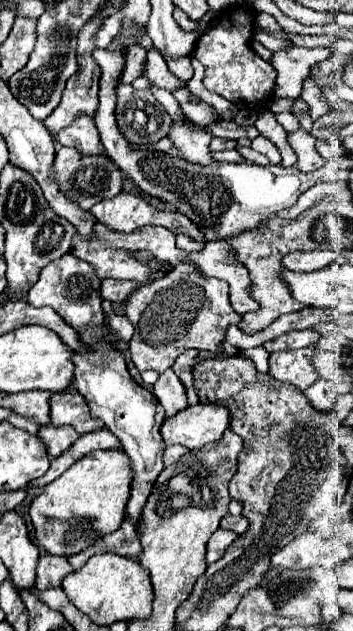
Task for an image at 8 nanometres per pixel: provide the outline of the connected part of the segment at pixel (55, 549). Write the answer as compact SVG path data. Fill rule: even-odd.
M96 450L86 454L60 478L44 486L42 494L32 500L30 518L36 530L36 542L50 554L72 556L98 538L118 530L126 518L130 480L130 464L122 450Z

